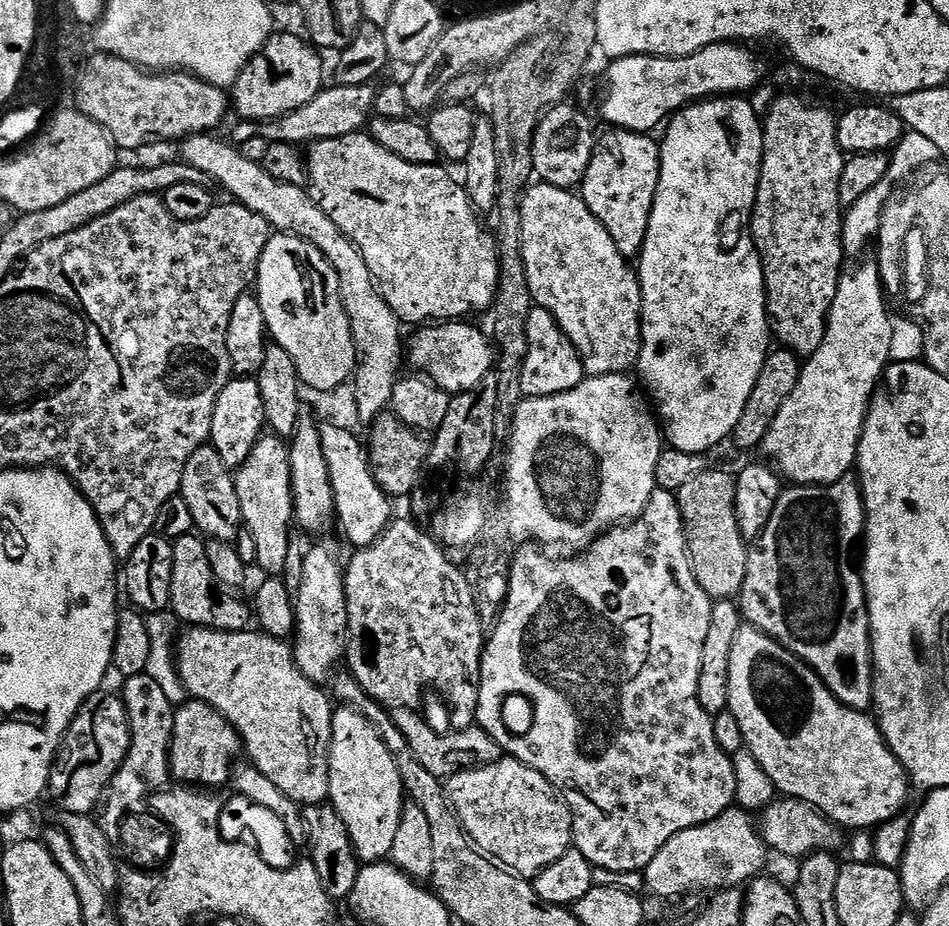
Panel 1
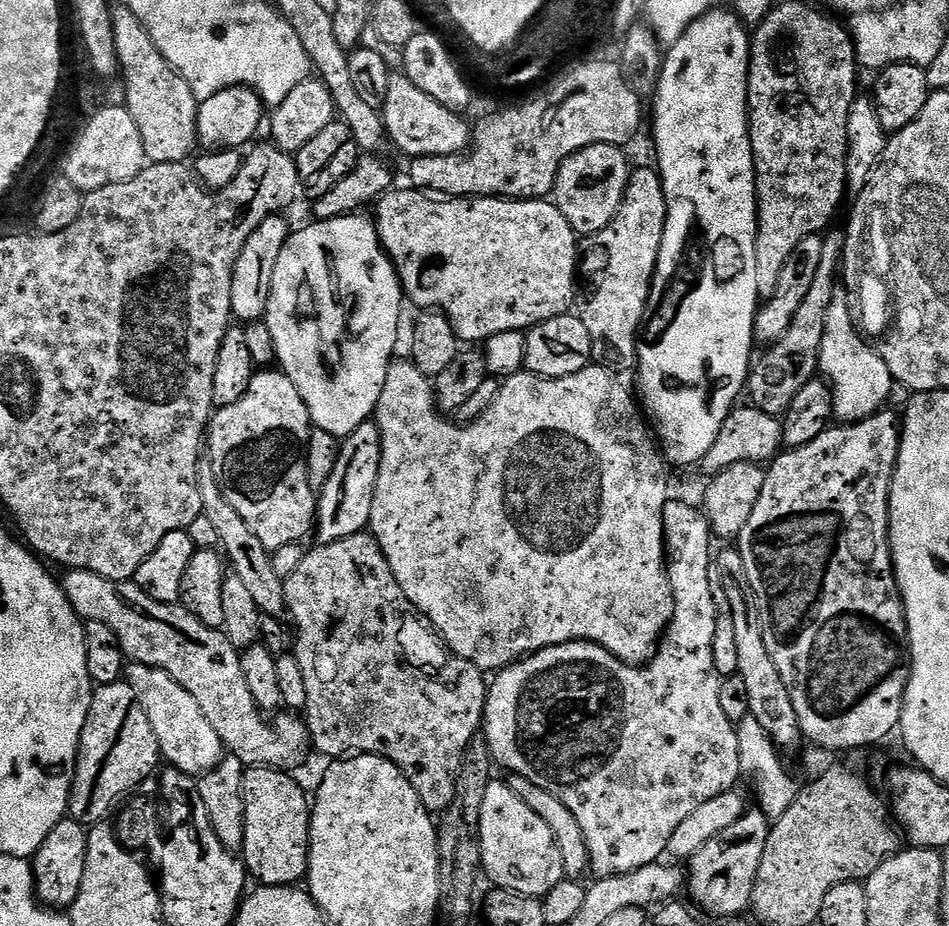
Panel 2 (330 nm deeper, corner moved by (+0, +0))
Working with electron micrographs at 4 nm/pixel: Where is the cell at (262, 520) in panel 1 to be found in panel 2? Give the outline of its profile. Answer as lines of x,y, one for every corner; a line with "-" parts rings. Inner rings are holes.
260,370
253,375
250,390
234,406
216,408
212,414
210,431
206,437
206,448
212,451
210,467
226,502
242,514
246,526
262,541
269,552
274,553
282,546
299,544
307,532
313,531
316,522
317,493
312,491
306,470
308,439
314,425
302,402
302,394
280,370

